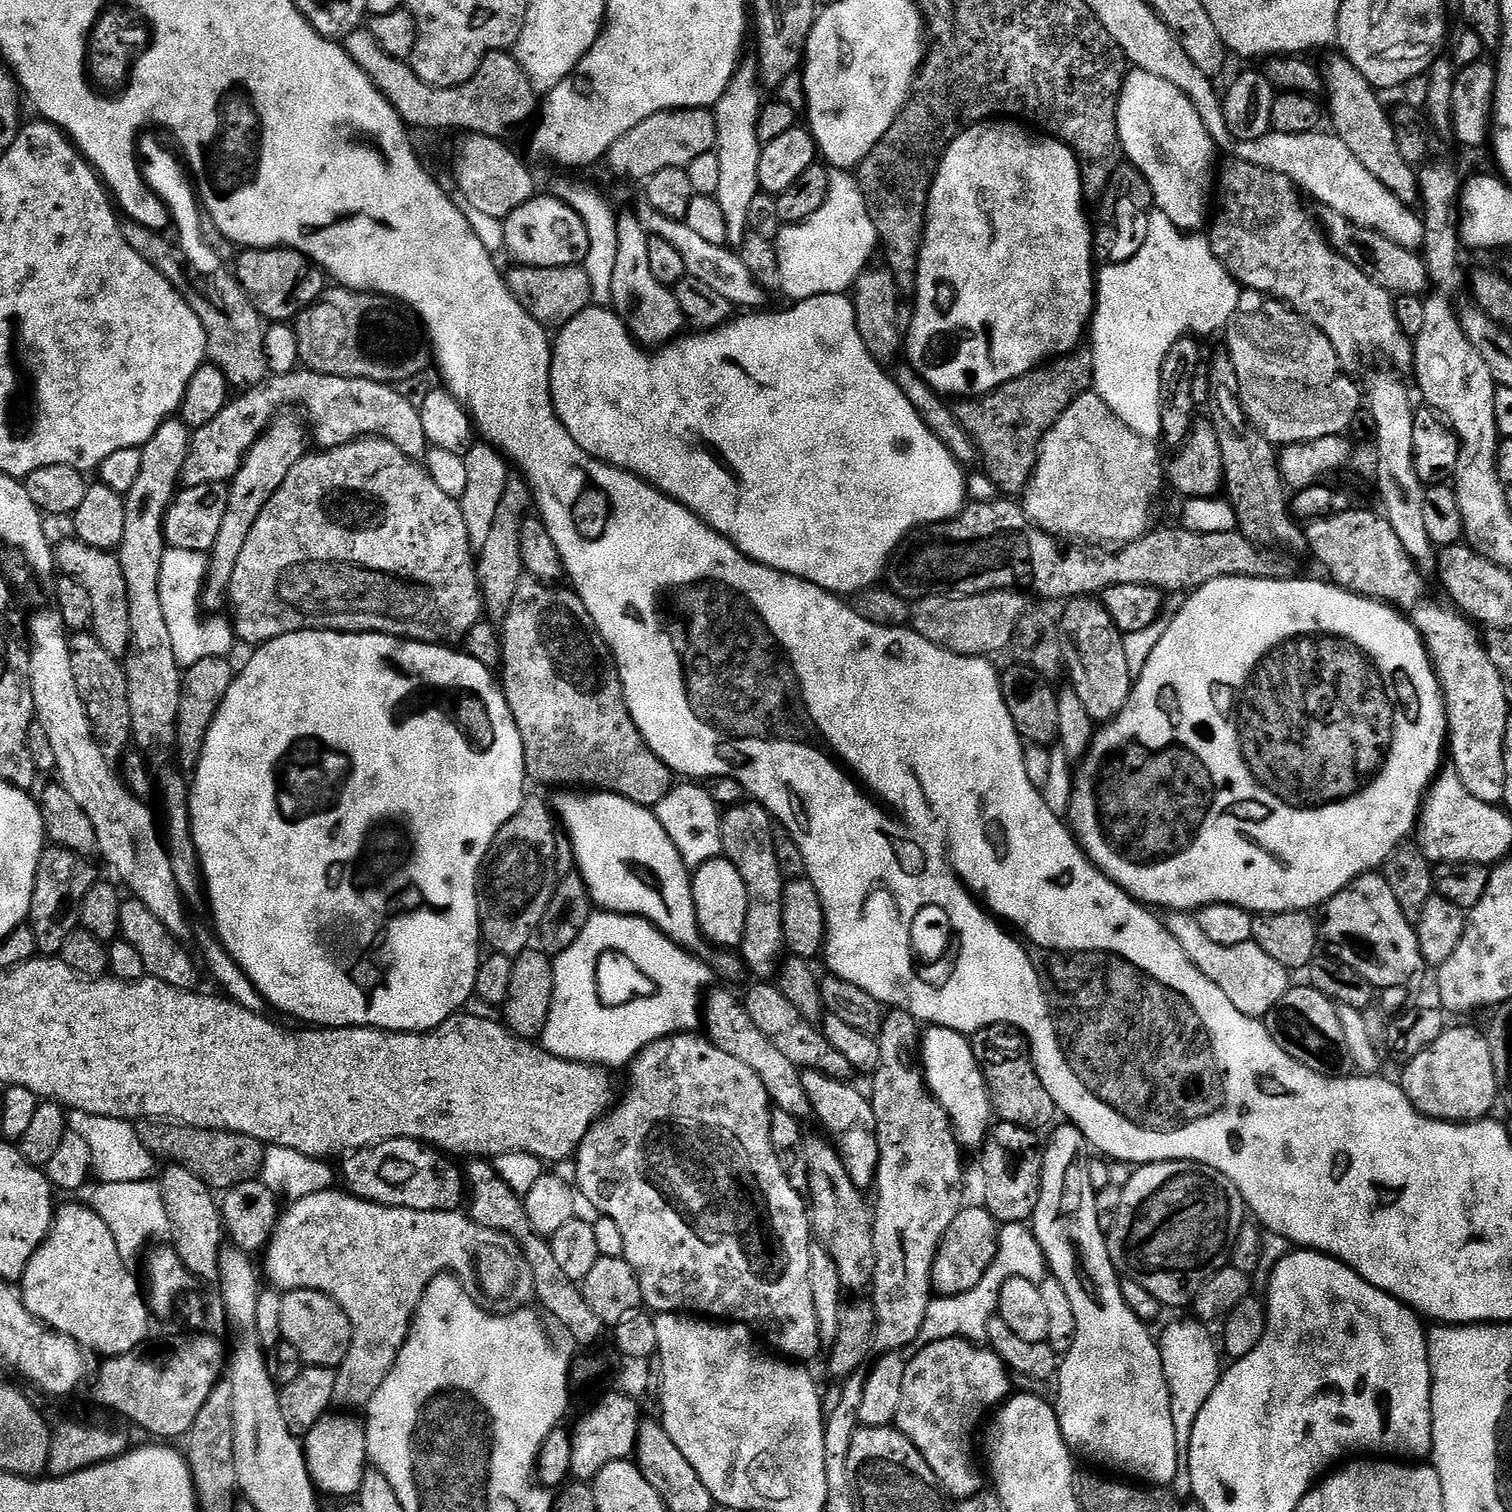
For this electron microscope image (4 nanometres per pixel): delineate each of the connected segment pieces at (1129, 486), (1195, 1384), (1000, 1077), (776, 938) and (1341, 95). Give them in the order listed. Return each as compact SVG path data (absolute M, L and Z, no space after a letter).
M1095 390L1081 392L1077 400L1066 409L1058 418L1054 426L1040 440L1040 451L1036 454L1036 468L1032 472L1032 477L1028 479L1028 487L1022 493L1022 507L1029 520L1048 535L1063 538L1068 542L1087 542L1092 546L1123 546L1134 542L1139 536L1145 536L1150 531L1148 524L1152 520L1152 507L1156 504L1156 499L1160 496L1160 491L1166 488L1166 468L1160 465L1160 452L1144 436L1139 436L1135 432L1133 425L1127 420L1119 420L1106 406L1106 402Z
M1189 1318L1181 1324L1172 1324L1164 1333L1159 1333L1160 1357L1166 1374L1166 1382L1170 1390L1170 1410L1174 1418L1174 1434L1176 1435L1176 1482L1174 1492L1180 1498L1192 1496L1192 1479L1190 1478L1190 1466L1188 1465L1188 1451L1190 1450L1190 1438L1194 1430L1194 1422L1198 1422L1198 1414L1202 1414L1202 1406L1214 1394L1222 1375L1220 1368L1220 1356L1218 1344L1212 1341L1212 1336L1207 1332L1203 1323Z
M979 1042L973 1043L972 1049L984 1072L984 1080L988 1083L988 1096L992 1099L992 1111L997 1121L1041 1130L1058 1116L1054 1098L1050 1098L1050 1090L1042 1086L1042 1078L1036 1072L1035 1063L1027 1055L1015 1056L1004 1048L984 1049Z
M741 802L727 809L720 818L720 839L723 855L742 874L746 882L747 918L746 930L740 947L740 956L745 967L756 975L757 979L766 980L770 973L770 958L774 952L782 952L784 935L782 934L782 894L786 877L778 866L776 837L773 817L767 808L759 802Z
M1335 54L1328 60L1328 65L1322 68L1322 92L1326 97L1328 95L1328 108L1326 104L1326 116L1332 119L1331 131L1339 136L1341 145L1357 160L1360 168L1370 170L1370 174L1374 174L1374 178L1378 178L1378 182L1382 182L1382 186L1386 186L1386 190L1390 190L1404 204L1412 206L1418 200L1418 176L1414 171L1413 165L1406 162L1406 158L1402 158L1402 154L1398 151L1398 138L1394 134L1391 115L1380 105L1377 89L1373 88L1372 83L1355 68L1343 54Z

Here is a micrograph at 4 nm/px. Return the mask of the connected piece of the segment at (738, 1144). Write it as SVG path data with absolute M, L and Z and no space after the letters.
M695 1031L677 1032L674 1036L664 1036L660 1040L650 1042L633 1058L632 1063L627 1065L628 1089L622 1092L615 1107L592 1125L576 1152L575 1187L583 1199L585 1196L597 1208L600 1216L609 1216L618 1225L618 1230L622 1230L623 1259L636 1271L644 1304L653 1313L695 1314L700 1318L715 1318L720 1322L747 1324L761 1337L764 1335L780 1351L777 1353L796 1362L808 1362L804 1360L812 1360L822 1351L818 1334L818 1314L814 1310L814 1290L810 1282L814 1251L811 1244L814 1243L814 1233L809 1205L801 1192L790 1186L772 1149L771 1128L774 1112L762 1078L734 1054L725 1054L718 1050L718 1046L714 1046L711 1040L703 1035L696 1035Z

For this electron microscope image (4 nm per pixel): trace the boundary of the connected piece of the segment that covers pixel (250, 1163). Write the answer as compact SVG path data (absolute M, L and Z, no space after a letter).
M145 1118L135 1127L138 1138L153 1157L165 1156L165 1161L190 1169L212 1190L227 1190L261 1175L265 1145L254 1138L243 1136L241 1132L220 1132L220 1146L214 1146L210 1138L210 1134L216 1132L214 1128L190 1128L175 1122L167 1124L159 1118Z

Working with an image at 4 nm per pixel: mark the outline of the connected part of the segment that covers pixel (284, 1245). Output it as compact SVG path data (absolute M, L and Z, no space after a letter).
M336 1191L315 1192L301 1200L291 1201L268 1241L266 1257L268 1276L277 1284L273 1284L277 1289L312 1288L315 1292L325 1292L342 1306L350 1318L353 1333L364 1332L364 1340L353 1339L347 1358L335 1369L334 1401L337 1405L363 1409L374 1394L378 1394L408 1340L416 1307L428 1289L428 1283L436 1277L453 1272L461 1281L476 1284L475 1291L484 1295L483 1303L496 1314L521 1311L527 1305L524 1303L535 1297L534 1276L526 1254L519 1242L506 1233L478 1226L471 1215L464 1213L463 1216L460 1210L423 1212L387 1208L384 1204L361 1200L347 1191Z

